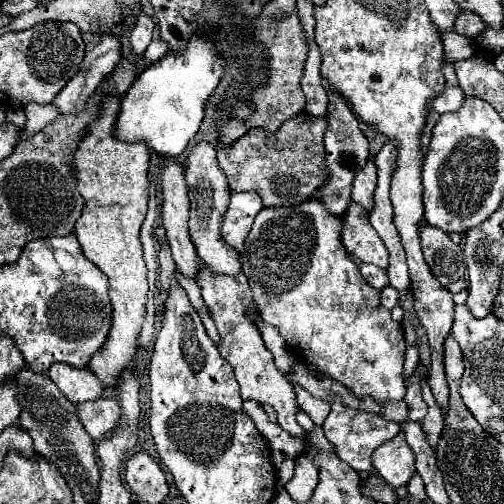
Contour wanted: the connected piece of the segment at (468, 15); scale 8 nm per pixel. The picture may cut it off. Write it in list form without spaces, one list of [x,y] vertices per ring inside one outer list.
[[[460,10],[460,14],[456,16],[456,24],[454,24],[454,30],[462,36],[468,36],[472,40],[476,40],[480,36],[482,30],[486,30],[488,24],[484,24],[484,20],[476,14],[476,12],[470,12],[470,10]]]

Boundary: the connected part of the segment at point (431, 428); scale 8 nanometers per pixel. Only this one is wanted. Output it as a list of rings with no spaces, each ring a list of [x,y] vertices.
[[[422,378],[420,386],[422,386],[422,398],[428,404],[428,414],[424,416],[424,420],[420,424],[422,424],[422,430],[426,434],[428,444],[436,446],[436,442],[440,438],[440,432],[442,432],[442,426],[444,426],[444,414],[442,414],[440,406],[436,404],[436,398],[430,392],[430,386],[428,386],[426,378]]]

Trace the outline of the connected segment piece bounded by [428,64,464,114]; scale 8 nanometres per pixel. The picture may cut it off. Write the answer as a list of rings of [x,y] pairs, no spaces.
[[[444,64],[444,78],[446,78],[446,88],[442,96],[432,98],[428,104],[428,110],[438,112],[438,114],[446,114],[446,112],[456,112],[462,102],[464,102],[464,92],[458,86],[456,74],[454,74],[454,64]]]

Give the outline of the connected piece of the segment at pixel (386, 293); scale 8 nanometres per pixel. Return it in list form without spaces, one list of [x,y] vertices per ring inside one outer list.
[[[386,286],[384,290],[380,290],[380,302],[388,310],[392,310],[394,306],[398,306],[398,292],[396,292],[396,288]]]

